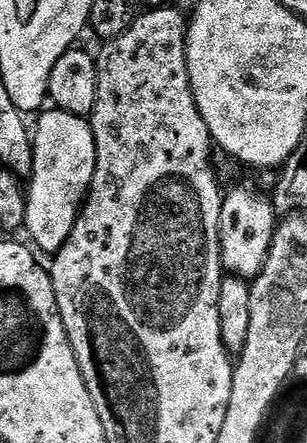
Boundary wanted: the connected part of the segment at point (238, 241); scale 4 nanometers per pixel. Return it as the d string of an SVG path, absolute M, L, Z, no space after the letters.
M237 186L224 195L219 216L221 237L221 265L234 278L252 280L257 277L267 260L273 232L279 221L278 211L272 201L245 186Z

